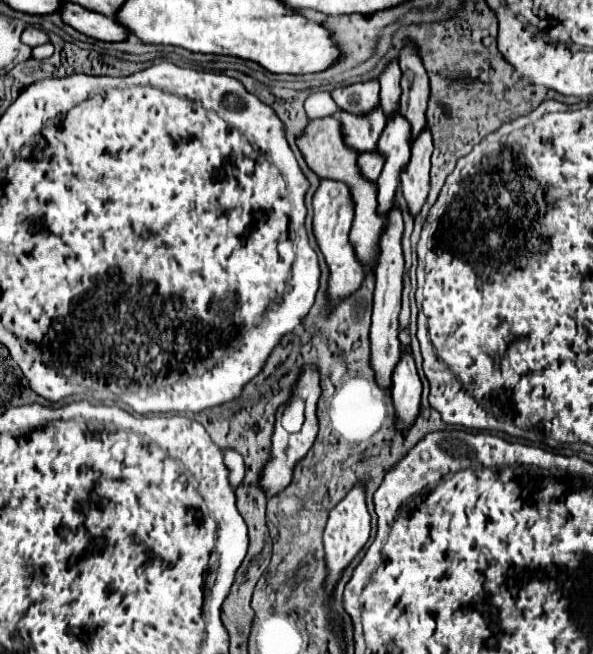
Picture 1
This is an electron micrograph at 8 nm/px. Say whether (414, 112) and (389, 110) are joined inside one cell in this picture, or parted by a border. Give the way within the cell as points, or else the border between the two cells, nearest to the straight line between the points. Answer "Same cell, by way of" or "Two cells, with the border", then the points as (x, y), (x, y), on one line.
Two cells, with the border (398, 61), (402, 71), (401, 98), (398, 112)

